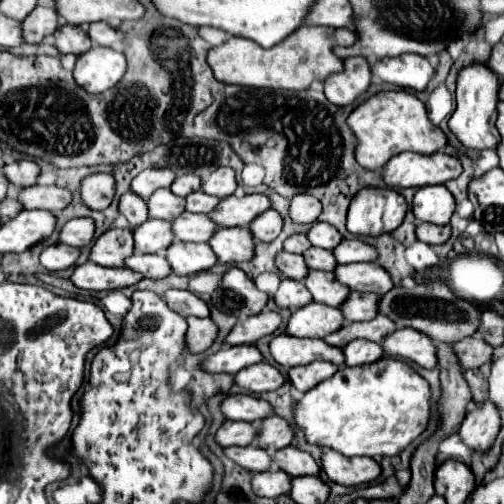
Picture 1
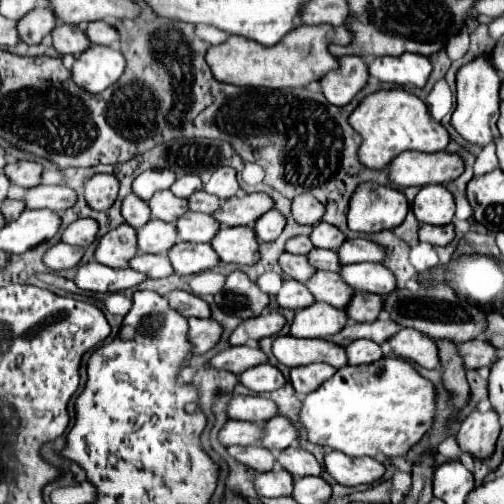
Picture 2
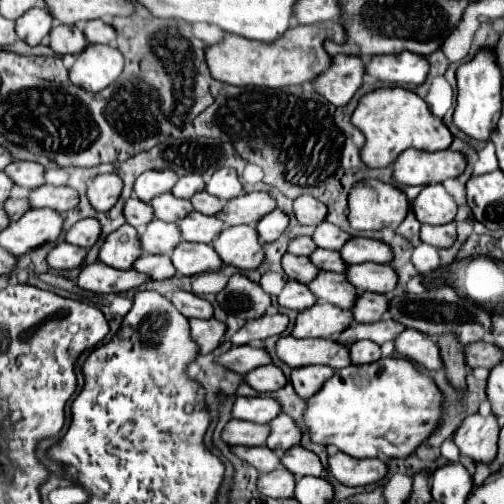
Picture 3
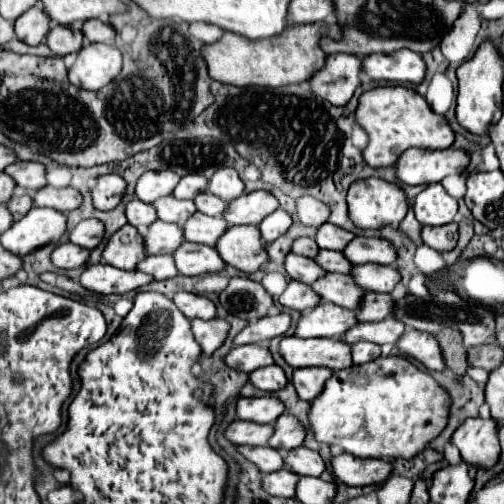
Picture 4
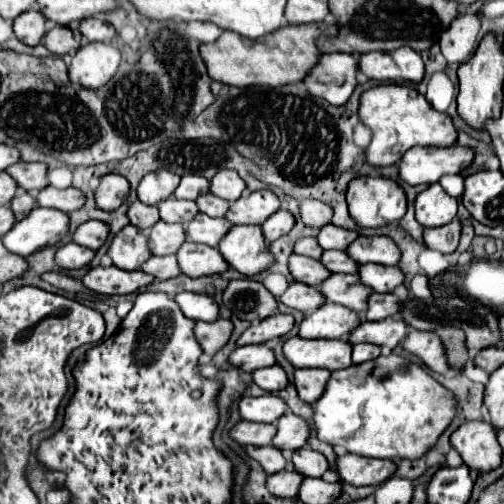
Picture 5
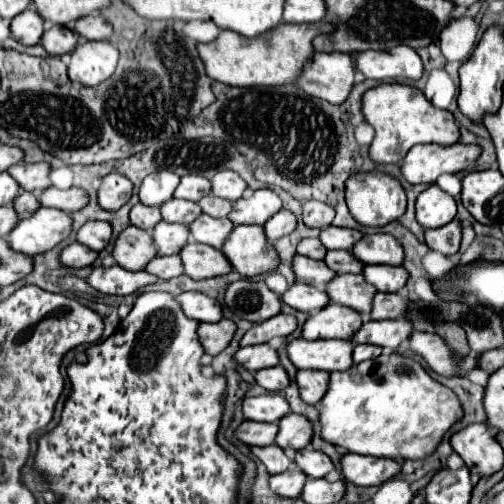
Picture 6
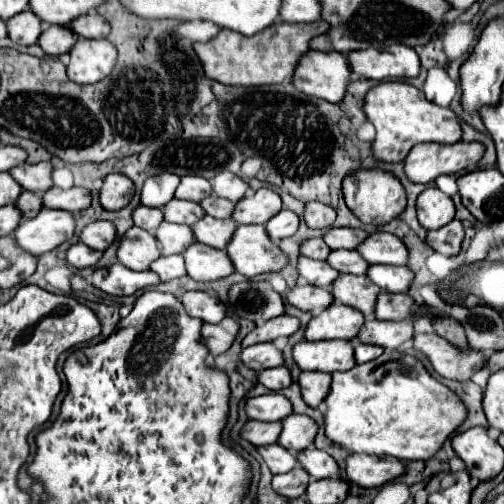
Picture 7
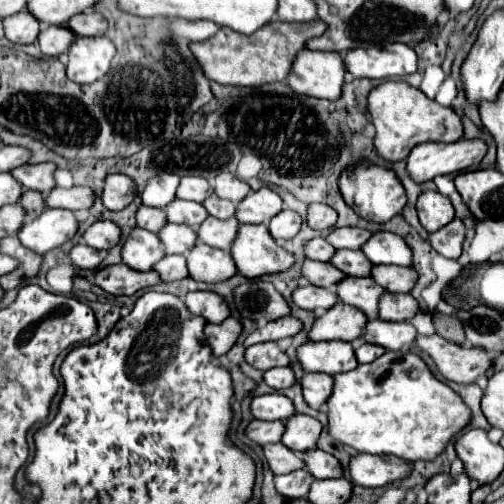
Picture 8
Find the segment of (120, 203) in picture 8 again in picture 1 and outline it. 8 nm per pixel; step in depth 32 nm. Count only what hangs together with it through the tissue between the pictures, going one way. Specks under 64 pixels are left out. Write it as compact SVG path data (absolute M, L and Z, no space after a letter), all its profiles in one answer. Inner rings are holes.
M92 174L82 182L82 202L92 210L106 210L116 194L116 180L112 174Z

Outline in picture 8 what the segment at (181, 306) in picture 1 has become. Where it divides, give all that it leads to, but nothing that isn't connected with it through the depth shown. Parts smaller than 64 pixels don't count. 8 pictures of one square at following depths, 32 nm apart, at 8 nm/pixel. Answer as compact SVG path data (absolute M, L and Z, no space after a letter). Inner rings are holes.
M188 292L184 298L192 314L204 316L208 322L220 324L230 316L230 306L216 292Z

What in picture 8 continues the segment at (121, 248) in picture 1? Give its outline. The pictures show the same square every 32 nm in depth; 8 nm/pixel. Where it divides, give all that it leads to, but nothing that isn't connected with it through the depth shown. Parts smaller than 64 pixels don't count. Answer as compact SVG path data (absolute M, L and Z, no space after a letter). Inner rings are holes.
M134 228L122 248L124 264L134 270L152 270L156 260L164 258L164 248L158 234L144 228Z

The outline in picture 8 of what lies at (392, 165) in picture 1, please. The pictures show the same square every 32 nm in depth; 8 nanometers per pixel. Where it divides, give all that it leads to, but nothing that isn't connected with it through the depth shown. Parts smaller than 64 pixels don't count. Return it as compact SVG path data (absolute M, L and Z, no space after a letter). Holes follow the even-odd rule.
M460 138L452 144L424 142L412 148L406 158L406 170L416 182L428 182L440 174L476 170L486 154L484 140Z

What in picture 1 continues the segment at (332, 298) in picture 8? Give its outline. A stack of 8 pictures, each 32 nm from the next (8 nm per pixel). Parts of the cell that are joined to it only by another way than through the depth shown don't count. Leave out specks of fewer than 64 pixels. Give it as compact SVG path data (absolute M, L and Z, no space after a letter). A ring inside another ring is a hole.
M282 278L282 284L280 284L278 292L274 294L274 300L276 300L278 308L298 310L300 306L306 306L312 302L312 294L308 292L308 288L302 282Z

